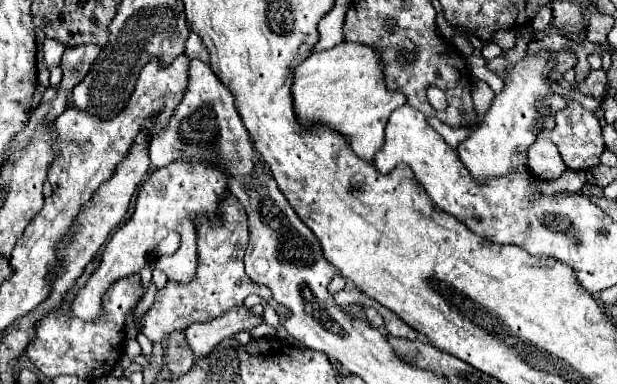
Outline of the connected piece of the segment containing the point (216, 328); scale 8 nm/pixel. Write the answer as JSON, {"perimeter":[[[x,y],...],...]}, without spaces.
{"perimeter":[[[240,305],[230,309],[218,319],[212,319],[206,323],[192,323],[190,327],[184,329],[184,335],[190,351],[194,353],[194,359],[202,359],[224,339],[232,337],[238,331],[248,331],[260,323],[262,323],[262,317],[254,317],[250,309]]]}

